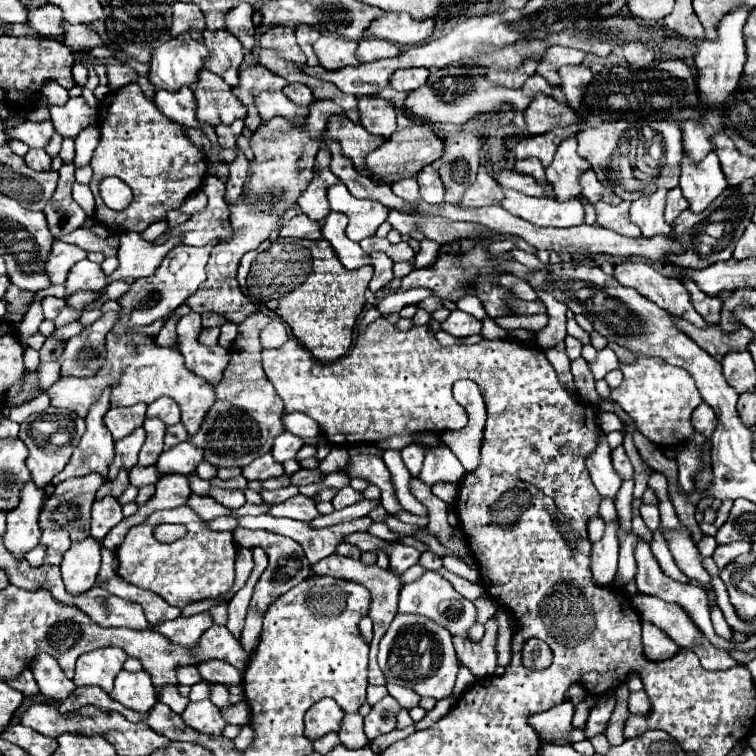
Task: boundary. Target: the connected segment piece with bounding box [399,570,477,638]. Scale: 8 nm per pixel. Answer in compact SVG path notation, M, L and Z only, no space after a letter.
M427 570L419 580L405 584L401 588L401 596L399 596L399 612L401 614L421 614L437 624L441 624L443 628L447 628L451 632L451 636L459 636L459 638L467 638L469 628L477 622L477 608L471 600L467 600L465 596L461 596L459 592L455 592L455 588L441 578L437 572Z

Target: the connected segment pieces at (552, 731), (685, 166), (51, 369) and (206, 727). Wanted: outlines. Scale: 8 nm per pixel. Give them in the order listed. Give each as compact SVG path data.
M565 701L563 704L557 704L557 706L541 712L541 714L533 714L529 718L529 724L533 724L533 728L537 730L541 740L545 740L547 736L553 736L559 745L566 745L568 744L567 734L573 729L574 711L574 705Z
M683 150L679 188L689 200L689 208L693 212L705 210L705 206L711 204L711 200L715 200L727 188L717 154L709 152L701 162L695 162Z
M45 362L39 366L39 388L41 390L47 390L53 382L59 380L59 364L57 362Z
M201 700L201 702L191 702L185 712L181 714L181 718L185 720L187 726L191 726L193 730L197 732L203 732L203 734L221 734L223 728L227 726L223 716L221 716L221 710L211 702L211 700Z

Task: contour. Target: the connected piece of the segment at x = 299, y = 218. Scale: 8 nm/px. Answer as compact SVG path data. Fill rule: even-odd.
M297 214L295 218L291 218L281 230L279 234L291 236L291 238L307 238L307 240L321 240L321 222L311 222L305 214Z

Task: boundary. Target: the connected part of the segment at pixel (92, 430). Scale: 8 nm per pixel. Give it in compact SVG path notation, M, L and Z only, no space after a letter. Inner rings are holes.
M107 388L101 394L101 398L91 406L89 414L85 416L87 430L85 430L79 446L73 450L73 456L71 456L69 464L65 466L65 470L53 478L53 484L59 484L73 476L85 476L91 472L99 472L99 474L107 476L107 468L113 460L113 444L115 444L111 432L103 424L103 416L111 408L109 394L111 394L111 390Z

